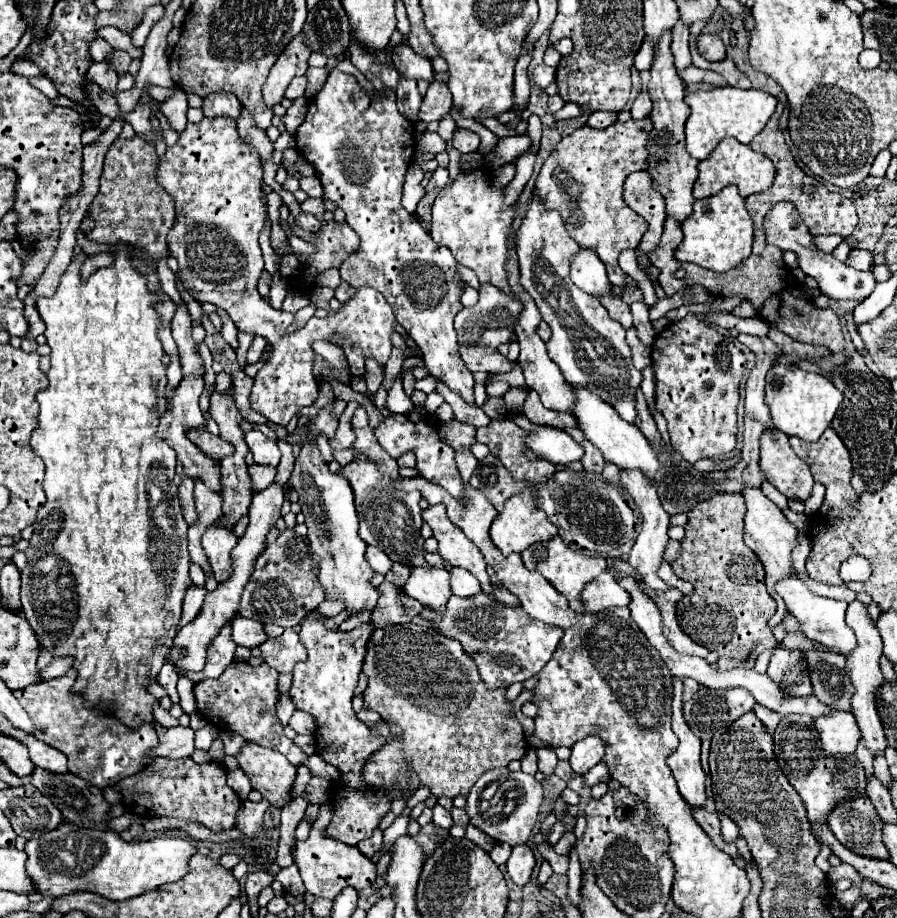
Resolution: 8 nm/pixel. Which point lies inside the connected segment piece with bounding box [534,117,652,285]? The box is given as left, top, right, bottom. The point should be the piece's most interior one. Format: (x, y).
(582, 178)

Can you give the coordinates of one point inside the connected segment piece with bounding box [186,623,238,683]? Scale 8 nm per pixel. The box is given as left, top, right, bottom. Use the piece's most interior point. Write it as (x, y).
(221, 651)

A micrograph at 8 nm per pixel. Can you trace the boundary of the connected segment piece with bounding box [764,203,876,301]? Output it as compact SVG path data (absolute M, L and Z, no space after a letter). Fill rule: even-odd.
M776 203L768 215L764 217L764 233L766 233L766 241L770 245L776 245L778 249L782 251L792 251L796 253L798 257L798 265L800 269L814 277L820 285L820 291L824 295L828 295L830 299L854 299L854 301L864 301L874 285L876 285L876 279L872 275L872 271L858 271L858 269L852 269L848 265L844 265L842 261L834 259L832 255L820 251L814 241L812 241L812 233L808 231L808 227L804 225L804 221L800 221L800 215L798 215L798 209L792 205L792 203Z

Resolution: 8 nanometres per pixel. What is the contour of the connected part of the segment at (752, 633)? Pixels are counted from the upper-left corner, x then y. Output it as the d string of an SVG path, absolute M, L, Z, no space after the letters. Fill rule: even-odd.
M714 493L708 501L696 505L696 509L688 511L688 523L684 525L686 535L680 541L680 557L670 563L672 571L692 583L694 591L680 599L676 609L680 629L698 645L704 645L710 651L718 653L718 667L724 669L753 669L755 661L766 649L778 645L768 627L768 619L776 613L776 601L768 595L764 585L764 567L756 553L744 543L744 497L740 493Z

